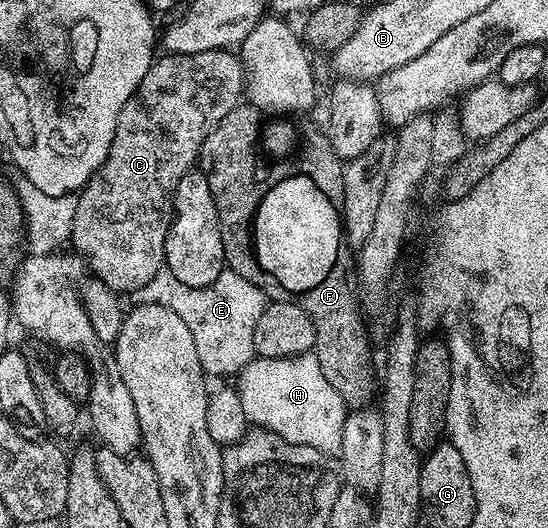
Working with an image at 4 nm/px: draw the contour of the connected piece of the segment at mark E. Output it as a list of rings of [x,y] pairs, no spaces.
[[[163,269],[148,281],[148,285],[139,287],[136,292],[137,302],[159,303],[164,309],[172,309],[184,325],[188,325],[188,333],[192,333],[192,345],[196,345],[196,357],[202,362],[203,372],[210,375],[230,375],[239,372],[255,354],[254,334],[256,321],[260,321],[260,313],[266,308],[267,296],[262,296],[262,291],[250,279],[237,275],[234,271],[222,269],[217,272],[205,285],[191,285],[181,283],[168,269]]]

